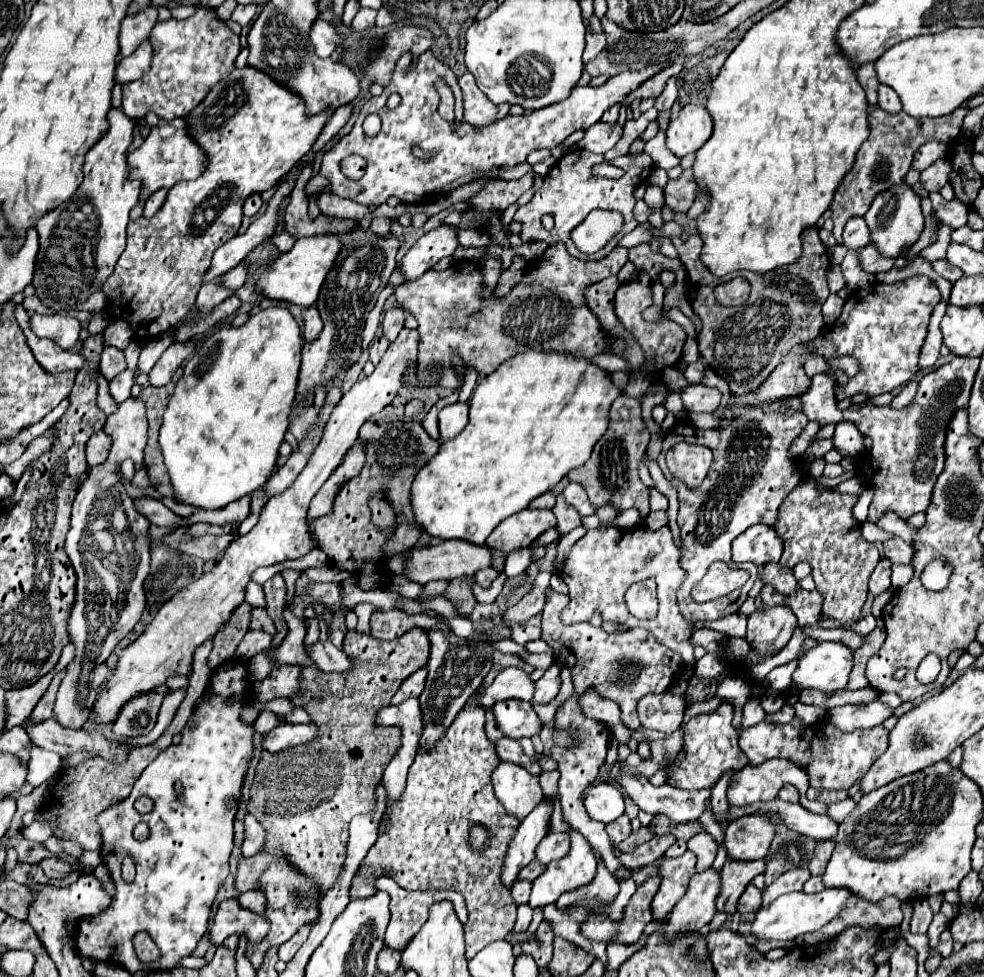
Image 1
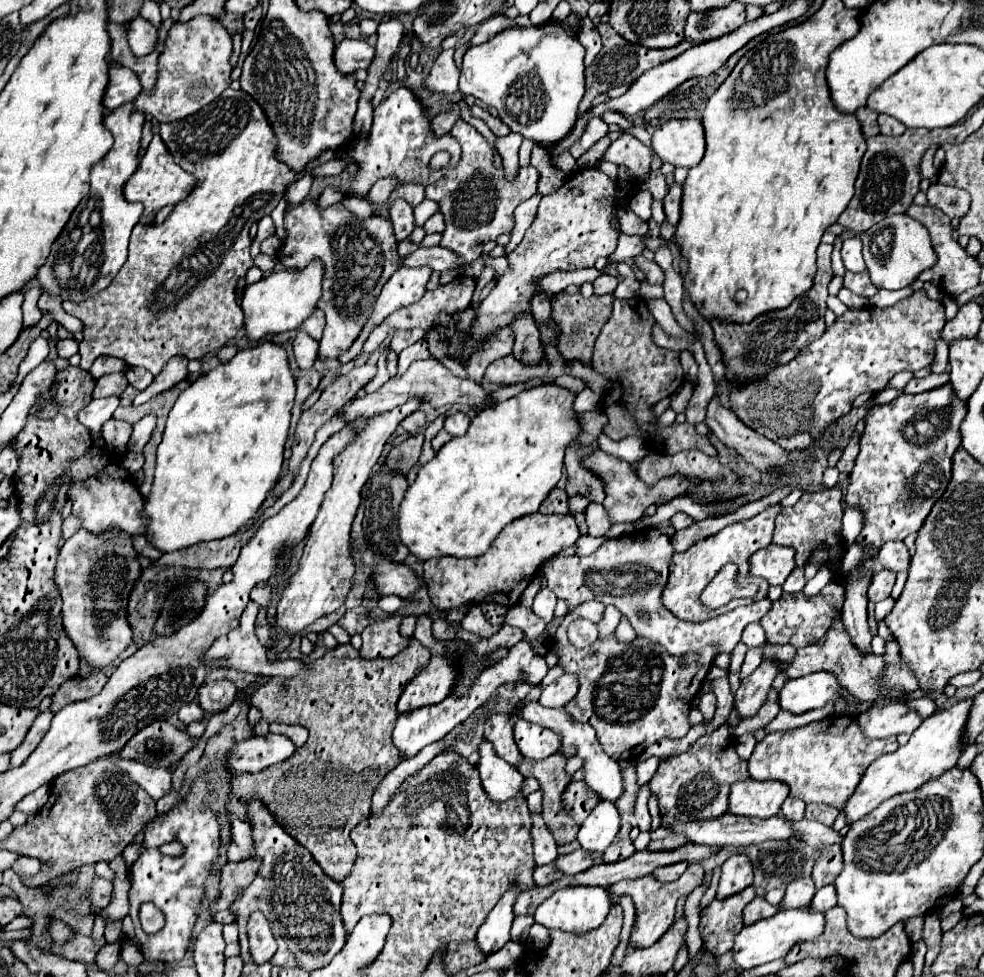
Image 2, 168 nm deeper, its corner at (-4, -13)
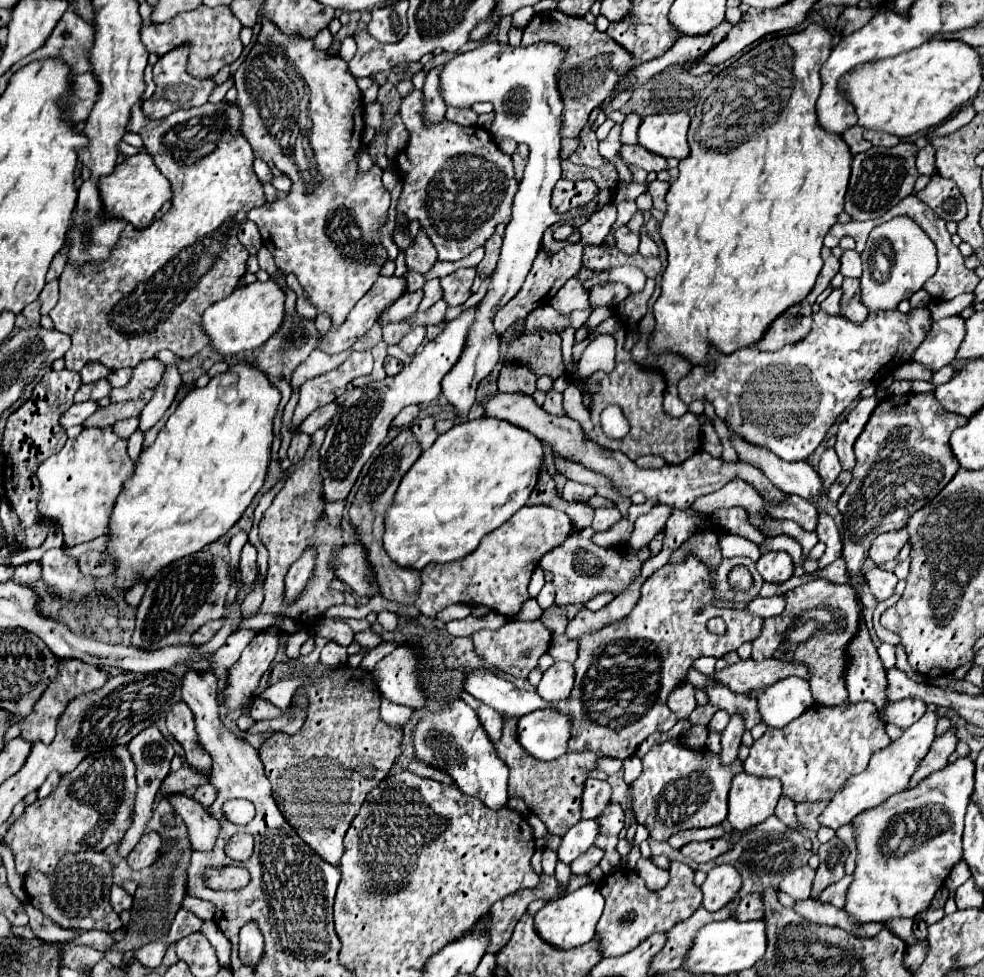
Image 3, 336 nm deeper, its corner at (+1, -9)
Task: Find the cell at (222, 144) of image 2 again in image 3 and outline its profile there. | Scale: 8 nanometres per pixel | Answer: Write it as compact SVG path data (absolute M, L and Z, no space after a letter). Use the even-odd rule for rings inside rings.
M153 66L144 70L146 88L142 98L132 108L132 120L128 132L136 132L144 140L146 152L154 158L156 168L170 180L172 186L172 208L160 220L144 230L124 228L118 244L114 246L110 260L100 266L66 264L60 276L60 300L50 310L54 328L66 332L72 338L72 348L66 352L66 368L80 372L88 362L100 362L108 370L134 368L138 362L154 358L160 350L170 350L180 358L192 358L204 346L208 346L206 334L200 330L200 318L208 306L224 300L234 292L238 280L246 272L248 252L236 238L240 224L246 220L248 210L264 206L262 184L252 170L252 148L240 132L240 110L236 104L204 104L198 108L184 110L184 122L180 130L158 130L156 120L148 120L140 106L155 92Z

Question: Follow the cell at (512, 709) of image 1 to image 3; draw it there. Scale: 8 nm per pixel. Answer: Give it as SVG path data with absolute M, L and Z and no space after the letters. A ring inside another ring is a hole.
M544 708L518 720L518 742L538 760L556 760L568 752L570 728L568 716Z

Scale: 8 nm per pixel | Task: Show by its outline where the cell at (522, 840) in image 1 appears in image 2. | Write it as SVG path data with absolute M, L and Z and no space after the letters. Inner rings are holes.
M517 882L509 884L509 888L505 890L505 894L497 902L497 906L489 912L485 924L479 928L477 944L485 954L501 950L505 946L505 942L509 940L509 930L511 930L511 924L515 918L513 904L519 894L521 894L521 888L517 886Z

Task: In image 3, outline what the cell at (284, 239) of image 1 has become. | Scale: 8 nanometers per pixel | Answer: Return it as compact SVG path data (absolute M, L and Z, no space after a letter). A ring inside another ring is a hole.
M254 158L254 172L256 172L256 176L258 176L262 182L270 182L270 180L272 180L272 174L270 174L268 164L266 164L264 160L260 160L260 158Z

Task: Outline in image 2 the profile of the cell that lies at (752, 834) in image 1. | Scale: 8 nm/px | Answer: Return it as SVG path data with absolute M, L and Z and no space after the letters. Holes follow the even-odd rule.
M737 854L729 856L721 866L721 880L717 888L717 898L727 898L735 892L753 884L753 866L749 864L749 856Z

